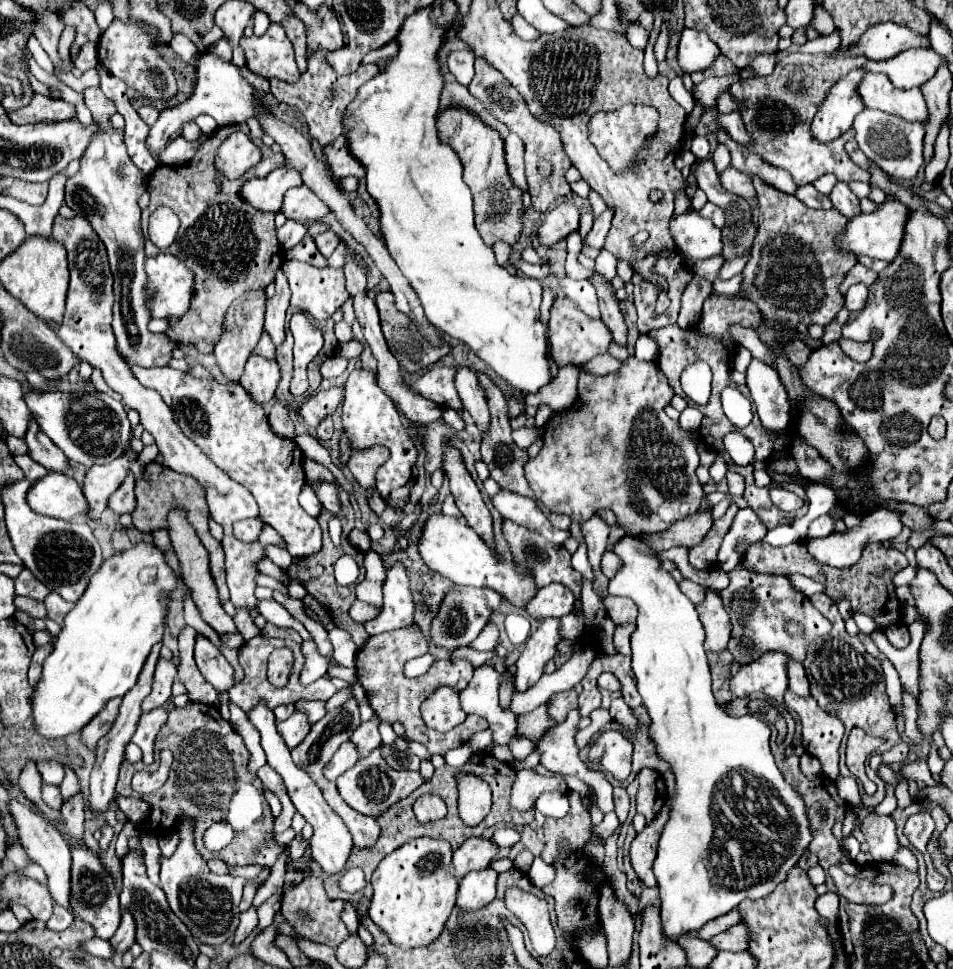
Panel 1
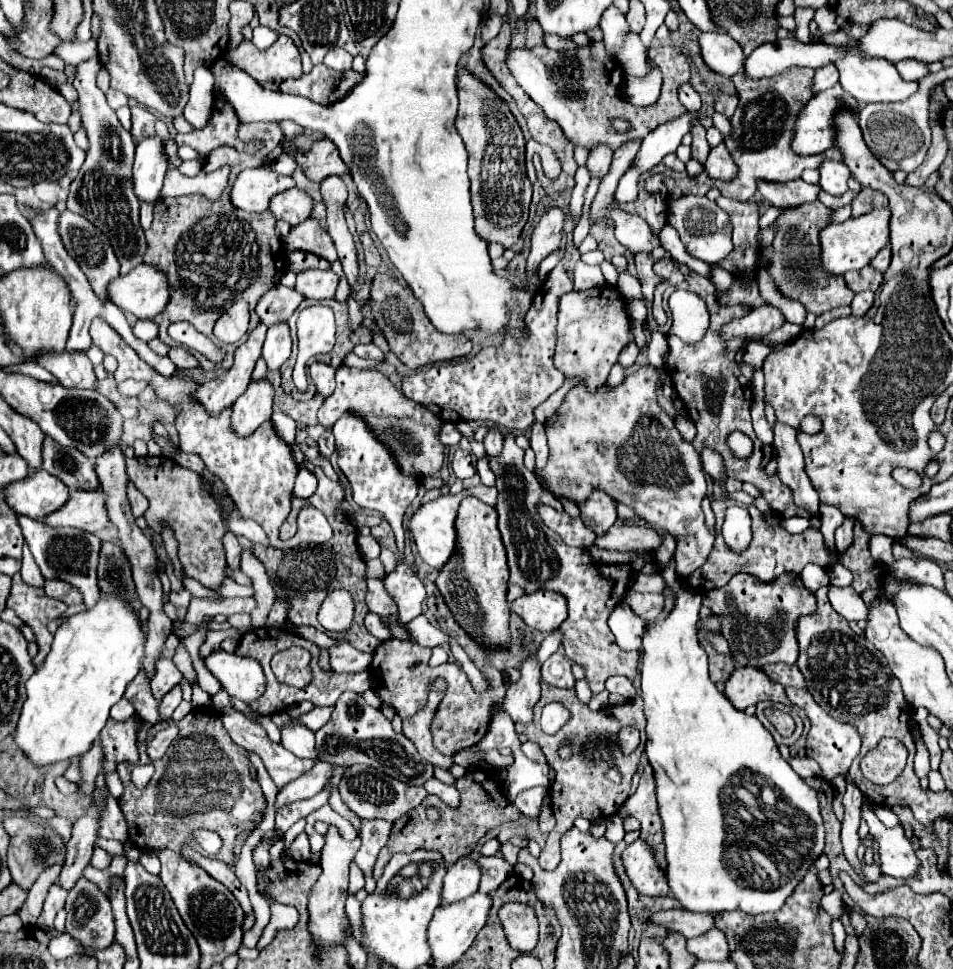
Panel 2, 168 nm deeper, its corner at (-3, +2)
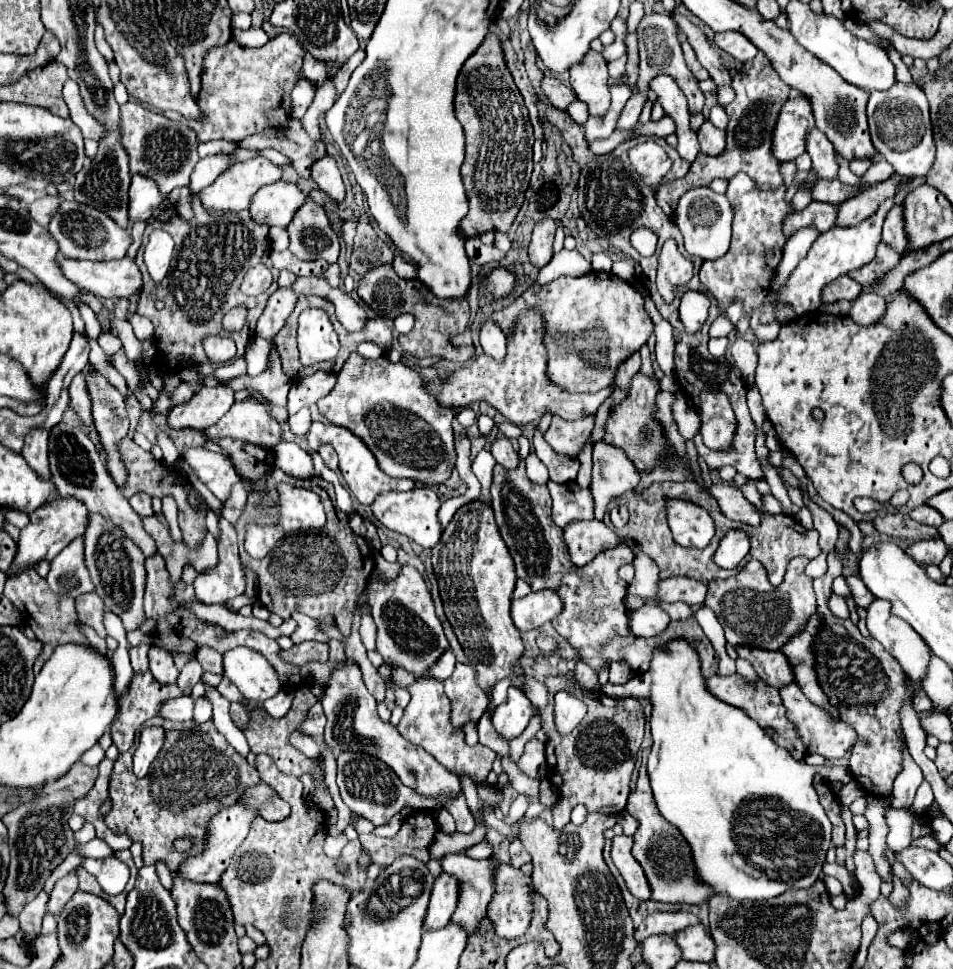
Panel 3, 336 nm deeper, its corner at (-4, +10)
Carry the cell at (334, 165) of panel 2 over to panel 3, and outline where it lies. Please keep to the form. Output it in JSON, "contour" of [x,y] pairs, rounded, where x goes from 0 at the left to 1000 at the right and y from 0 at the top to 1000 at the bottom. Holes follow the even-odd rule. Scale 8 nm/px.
{"contour":[[[305,124],[301,138],[293,138],[293,134],[276,134],[272,138],[259,140],[257,144],[249,147],[251,153],[259,155],[278,155],[286,153],[299,159],[316,184],[324,184],[326,169],[343,159],[339,147],[328,147],[324,138],[318,134],[314,124]]]}

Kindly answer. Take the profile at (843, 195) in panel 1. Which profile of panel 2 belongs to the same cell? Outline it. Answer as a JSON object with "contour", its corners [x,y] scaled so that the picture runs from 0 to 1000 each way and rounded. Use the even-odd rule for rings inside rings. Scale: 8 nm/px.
{"contour":[[[865,167],[860,171],[860,192],[865,198],[873,202],[881,202],[890,196],[890,184],[892,175],[884,167]]]}

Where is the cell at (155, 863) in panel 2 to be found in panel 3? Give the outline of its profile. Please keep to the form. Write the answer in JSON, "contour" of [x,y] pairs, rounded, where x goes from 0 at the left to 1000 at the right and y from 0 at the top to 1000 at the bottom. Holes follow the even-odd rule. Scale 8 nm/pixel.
{"contour":[[[167,889],[164,891],[163,895],[169,912],[174,917],[179,918],[182,914],[182,905],[180,905],[180,901],[175,896],[174,892],[171,889]]]}

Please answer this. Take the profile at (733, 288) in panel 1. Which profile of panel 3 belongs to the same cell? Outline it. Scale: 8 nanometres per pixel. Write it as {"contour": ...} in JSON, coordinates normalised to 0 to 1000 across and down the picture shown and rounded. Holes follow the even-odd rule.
{"contour":[[[851,208],[847,215],[825,225],[822,239],[826,247],[832,239],[847,233],[857,233],[861,239],[868,239],[874,233],[876,219],[878,219],[878,213],[864,211],[864,208]]]}

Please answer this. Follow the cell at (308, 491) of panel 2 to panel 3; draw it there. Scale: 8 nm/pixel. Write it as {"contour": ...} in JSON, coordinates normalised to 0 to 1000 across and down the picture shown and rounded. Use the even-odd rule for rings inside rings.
{"contour":[[[295,454],[289,460],[289,481],[293,481],[299,489],[310,491],[310,493],[326,493],[328,491],[326,471],[310,456]]]}

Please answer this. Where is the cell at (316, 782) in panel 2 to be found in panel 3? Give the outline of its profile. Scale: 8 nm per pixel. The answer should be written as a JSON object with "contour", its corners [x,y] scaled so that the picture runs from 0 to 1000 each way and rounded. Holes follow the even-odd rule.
{"contour":[[[244,830],[242,834],[236,834],[230,840],[226,840],[221,844],[221,848],[217,850],[217,873],[215,873],[215,877],[211,881],[207,881],[207,883],[198,883],[190,892],[190,896],[186,898],[186,902],[190,906],[194,906],[194,908],[209,910],[209,912],[230,910],[234,898],[238,898],[238,894],[240,894],[240,890],[242,890],[242,885],[247,881],[247,875],[259,863],[263,844],[268,844],[268,840],[259,840],[259,836],[255,836],[255,832],[251,832],[251,830]]]}

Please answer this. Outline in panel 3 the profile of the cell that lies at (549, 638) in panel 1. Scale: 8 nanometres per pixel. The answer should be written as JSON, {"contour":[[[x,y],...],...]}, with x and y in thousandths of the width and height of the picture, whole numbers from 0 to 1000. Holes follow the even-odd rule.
{"contour":[[[534,710],[532,722],[519,733],[519,737],[515,741],[515,747],[526,762],[536,766],[538,762],[542,762],[553,751],[555,741],[559,737],[561,735],[559,735],[559,729],[557,729],[555,720],[547,712]]]}

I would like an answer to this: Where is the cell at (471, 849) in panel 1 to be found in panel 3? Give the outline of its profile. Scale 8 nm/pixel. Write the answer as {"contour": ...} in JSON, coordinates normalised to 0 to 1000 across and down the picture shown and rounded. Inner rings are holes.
{"contour":[[[465,900],[454,912],[444,958],[461,960],[461,958],[469,956],[469,951],[473,949],[473,943],[480,935],[480,927],[482,927],[482,914],[477,914],[477,906],[473,906],[471,902]]]}

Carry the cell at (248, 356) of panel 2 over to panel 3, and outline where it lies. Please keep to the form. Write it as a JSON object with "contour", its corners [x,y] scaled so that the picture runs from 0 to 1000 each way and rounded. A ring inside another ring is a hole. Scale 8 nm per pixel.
{"contour":[[[213,398],[209,407],[200,411],[200,415],[184,419],[175,427],[175,440],[182,444],[203,442],[207,446],[217,444],[224,440],[244,417],[244,402],[238,402],[238,398],[217,400]]]}

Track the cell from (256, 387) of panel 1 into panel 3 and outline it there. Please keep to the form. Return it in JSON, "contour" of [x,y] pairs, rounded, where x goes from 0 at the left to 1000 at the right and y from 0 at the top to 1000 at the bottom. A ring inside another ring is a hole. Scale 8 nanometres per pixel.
{"contour":[[[268,409],[255,415],[247,415],[236,429],[215,444],[215,452],[244,452],[263,456],[274,462],[286,462],[295,456],[293,438],[280,427],[278,417]]]}

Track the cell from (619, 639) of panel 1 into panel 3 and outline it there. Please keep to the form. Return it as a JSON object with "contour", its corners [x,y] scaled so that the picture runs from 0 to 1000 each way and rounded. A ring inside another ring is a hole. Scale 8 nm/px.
{"contour":[[[679,623],[662,632],[662,648],[666,656],[687,656],[696,652],[702,642],[704,642],[702,634],[694,630],[689,623]]]}

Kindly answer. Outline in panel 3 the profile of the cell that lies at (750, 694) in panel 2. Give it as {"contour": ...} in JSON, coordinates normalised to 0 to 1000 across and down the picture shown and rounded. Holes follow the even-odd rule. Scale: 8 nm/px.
{"contour":[[[750,696],[750,698],[746,698],[746,700],[740,702],[740,708],[742,708],[742,712],[744,712],[750,720],[754,720],[757,724],[767,727],[767,729],[771,729],[771,731],[778,731],[778,733],[780,733],[786,741],[790,741],[801,753],[809,751],[809,753],[811,753],[811,760],[809,760],[809,762],[813,764],[813,768],[820,770],[820,772],[824,772],[832,782],[843,784],[843,780],[845,780],[845,770],[838,766],[836,752],[832,751],[830,745],[826,745],[826,741],[824,741],[822,724],[820,724],[820,720],[817,720],[817,712],[815,712],[815,710],[801,708],[799,702],[796,702],[792,708],[788,708],[788,706],[784,706],[784,704],[780,702],[780,698],[775,698],[775,696],[767,696],[767,698],[754,698],[754,696]]]}

